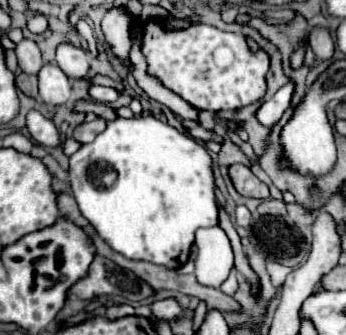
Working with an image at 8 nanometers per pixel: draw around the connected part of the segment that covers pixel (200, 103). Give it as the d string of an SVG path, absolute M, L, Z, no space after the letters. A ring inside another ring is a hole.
M157 20L145 22L141 30L149 74L159 78L165 88L179 94L197 110L239 110L263 98L269 56L265 52L253 54L241 34L221 32L207 24L193 24L187 30L167 32Z

